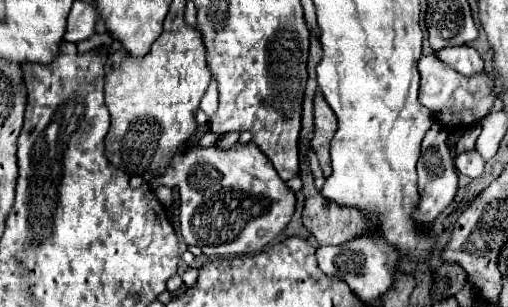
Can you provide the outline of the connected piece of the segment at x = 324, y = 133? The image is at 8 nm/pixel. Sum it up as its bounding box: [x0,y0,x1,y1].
[311,93,337,177]

